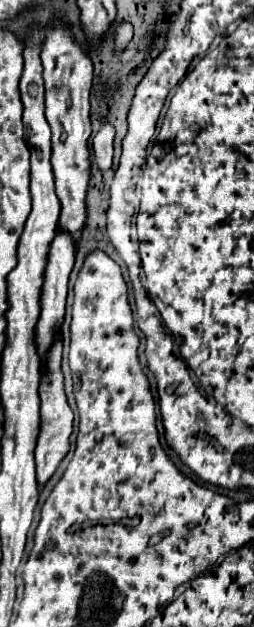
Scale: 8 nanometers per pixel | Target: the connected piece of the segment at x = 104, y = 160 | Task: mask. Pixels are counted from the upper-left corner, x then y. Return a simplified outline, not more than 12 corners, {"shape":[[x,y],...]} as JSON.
{"shape":[[102,124],[92,140],[94,160],[110,170],[114,154],[114,126]]}

